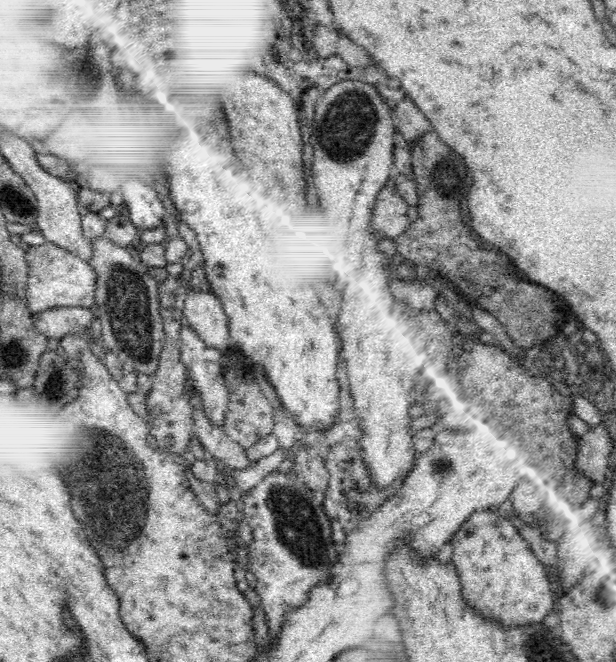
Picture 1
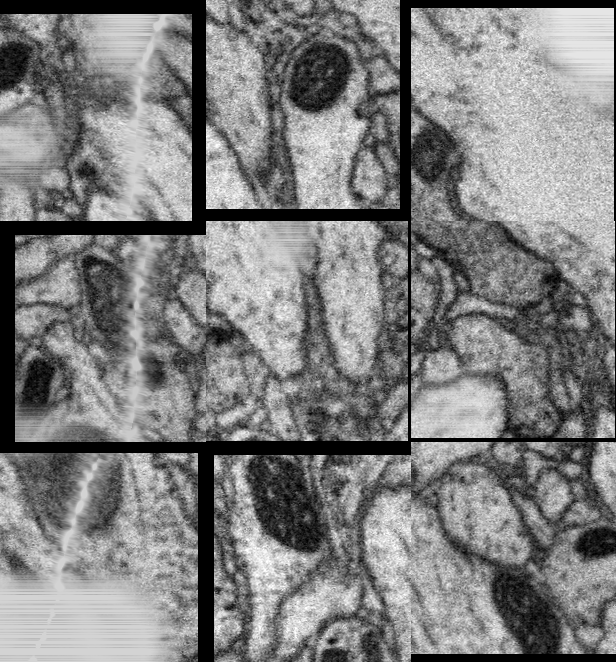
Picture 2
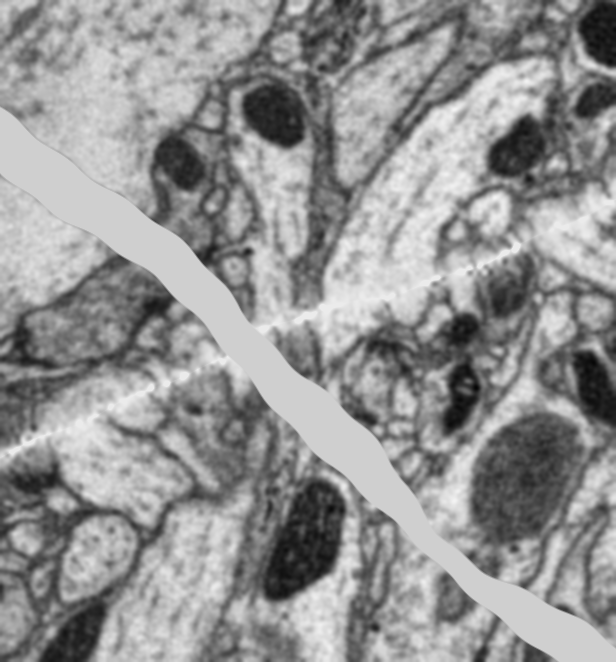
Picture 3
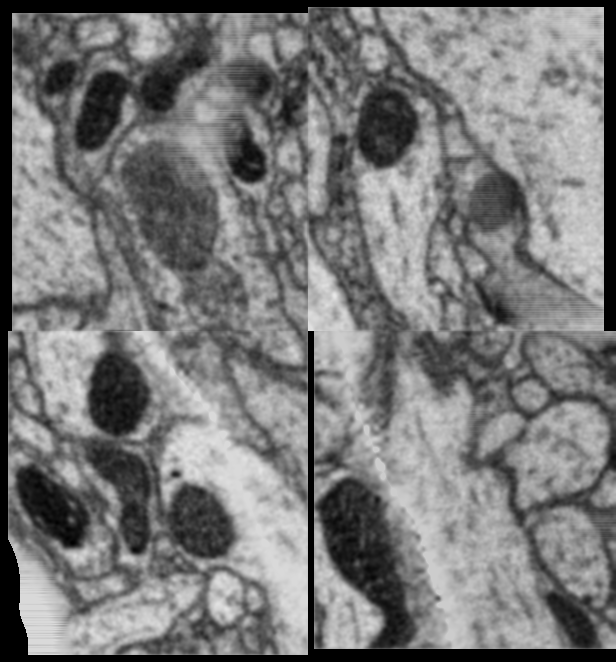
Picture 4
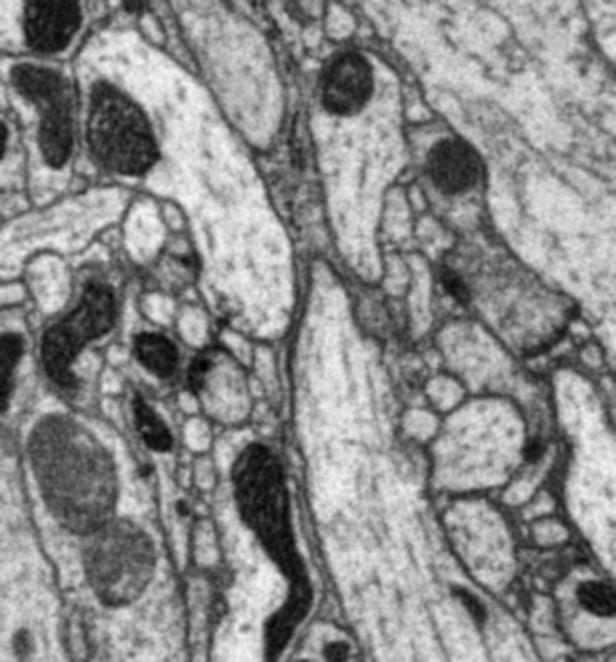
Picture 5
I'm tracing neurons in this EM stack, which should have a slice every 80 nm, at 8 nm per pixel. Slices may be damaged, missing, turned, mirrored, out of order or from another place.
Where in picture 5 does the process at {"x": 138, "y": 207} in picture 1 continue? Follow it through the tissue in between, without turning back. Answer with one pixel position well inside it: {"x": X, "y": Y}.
{"x": 144, "y": 231}

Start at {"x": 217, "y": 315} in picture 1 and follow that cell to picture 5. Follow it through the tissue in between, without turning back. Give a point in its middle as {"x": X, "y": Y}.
{"x": 192, "y": 322}

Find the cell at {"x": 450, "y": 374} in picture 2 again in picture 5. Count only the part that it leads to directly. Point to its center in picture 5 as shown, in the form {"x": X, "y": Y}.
{"x": 446, "y": 392}

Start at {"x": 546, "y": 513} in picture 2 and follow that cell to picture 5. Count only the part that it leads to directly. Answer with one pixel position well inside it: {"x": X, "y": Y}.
{"x": 549, "y": 531}

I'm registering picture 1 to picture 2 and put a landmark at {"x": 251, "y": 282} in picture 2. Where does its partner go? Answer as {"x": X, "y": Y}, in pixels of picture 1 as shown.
{"x": 278, "y": 320}

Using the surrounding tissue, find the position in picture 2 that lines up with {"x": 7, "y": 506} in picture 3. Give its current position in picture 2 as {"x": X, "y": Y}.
{"x": 569, "y": 451}

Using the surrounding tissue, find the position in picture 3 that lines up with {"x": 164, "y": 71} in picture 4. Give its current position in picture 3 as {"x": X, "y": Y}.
{"x": 544, "y": 347}

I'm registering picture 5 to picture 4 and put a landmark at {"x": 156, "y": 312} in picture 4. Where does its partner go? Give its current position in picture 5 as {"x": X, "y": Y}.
{"x": 55, "y": 579}

